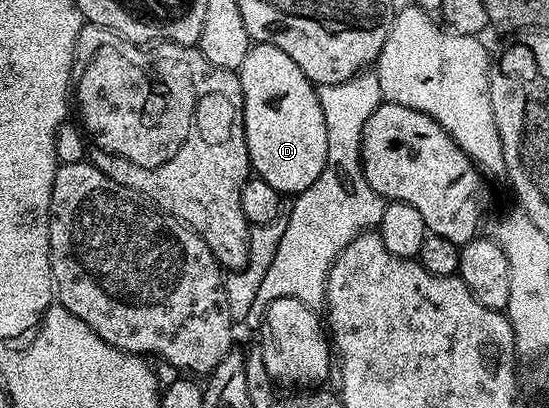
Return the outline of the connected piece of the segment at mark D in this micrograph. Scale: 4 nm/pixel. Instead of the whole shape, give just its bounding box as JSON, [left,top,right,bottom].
[236,44,328,195]

